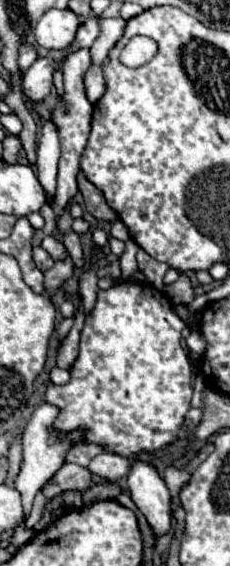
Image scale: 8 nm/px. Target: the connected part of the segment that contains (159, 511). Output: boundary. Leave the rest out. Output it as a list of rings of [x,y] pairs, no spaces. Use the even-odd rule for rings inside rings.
[[[138,461],[134,463],[128,475],[128,487],[132,493],[132,501],[146,517],[154,537],[162,537],[172,529],[172,509],[170,509],[170,493],[156,473],[154,467]]]

